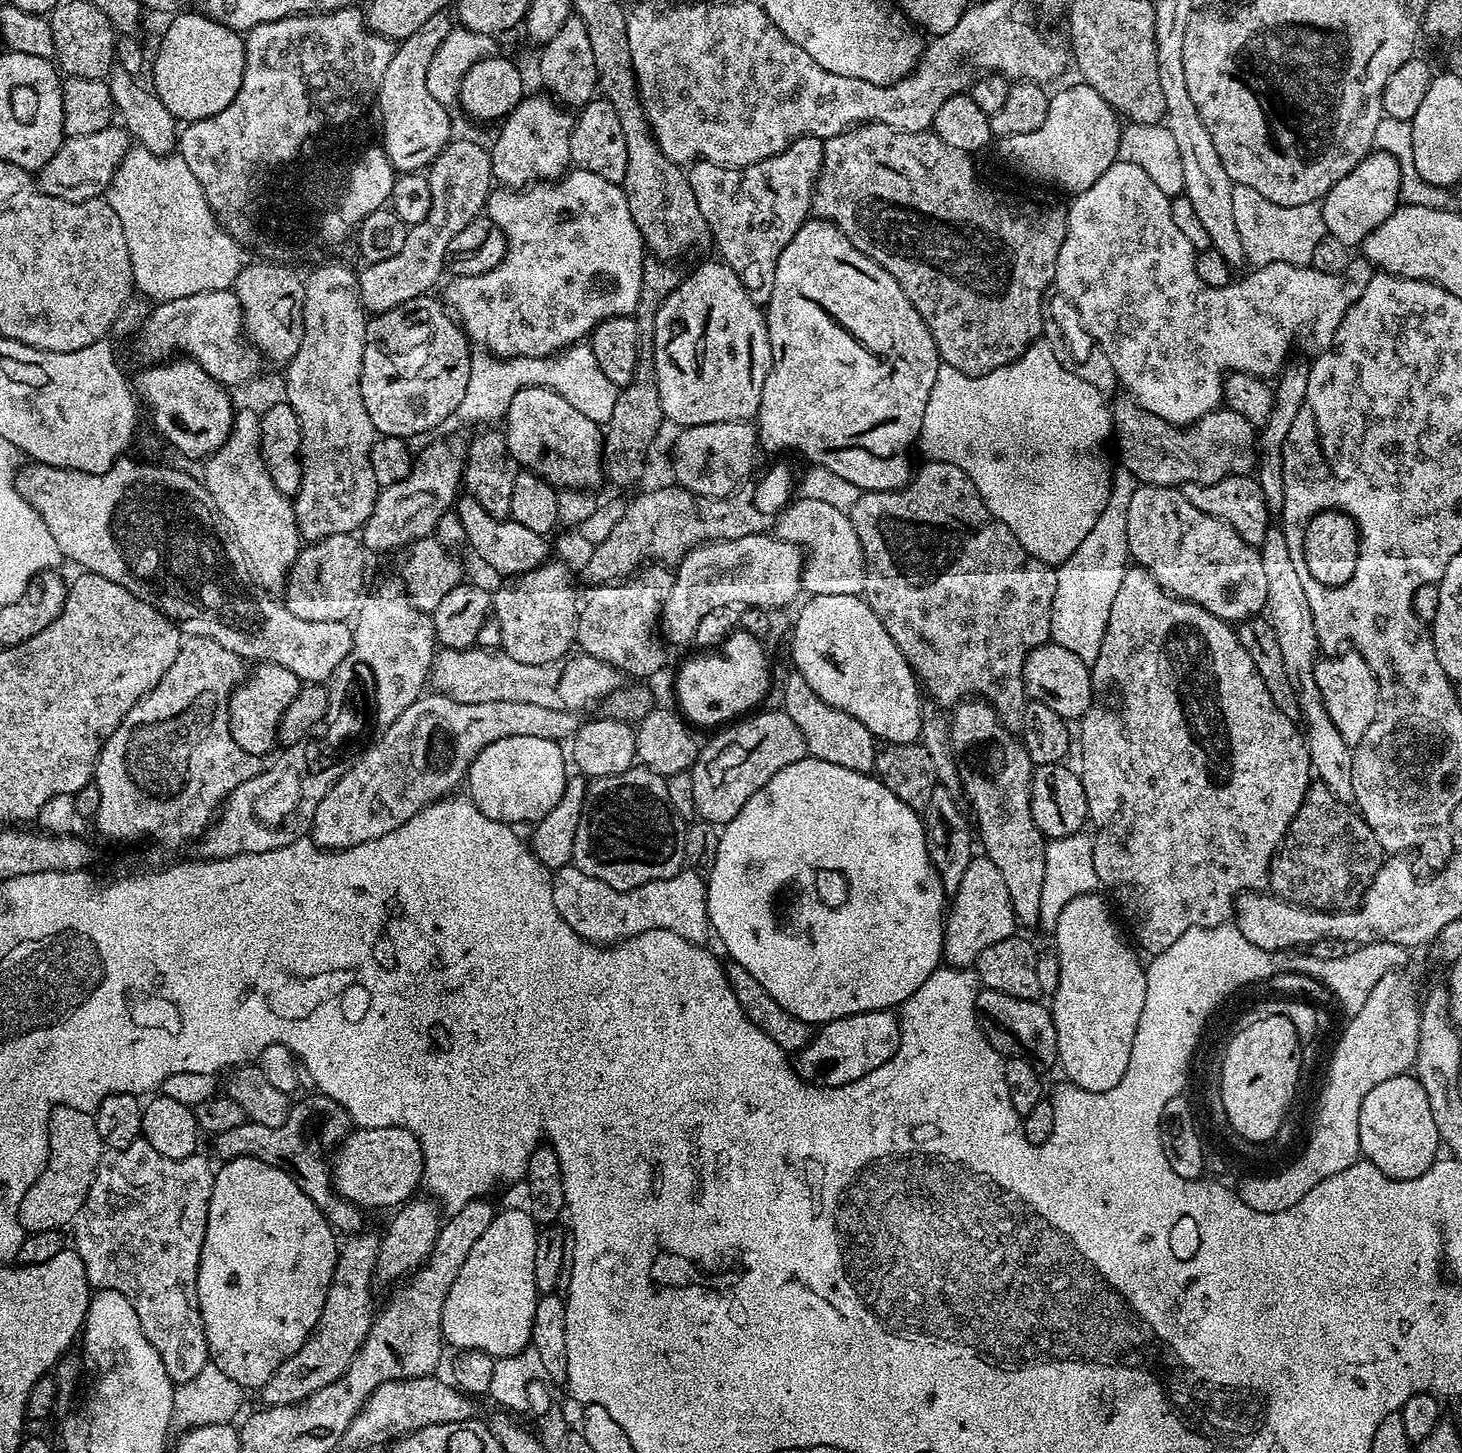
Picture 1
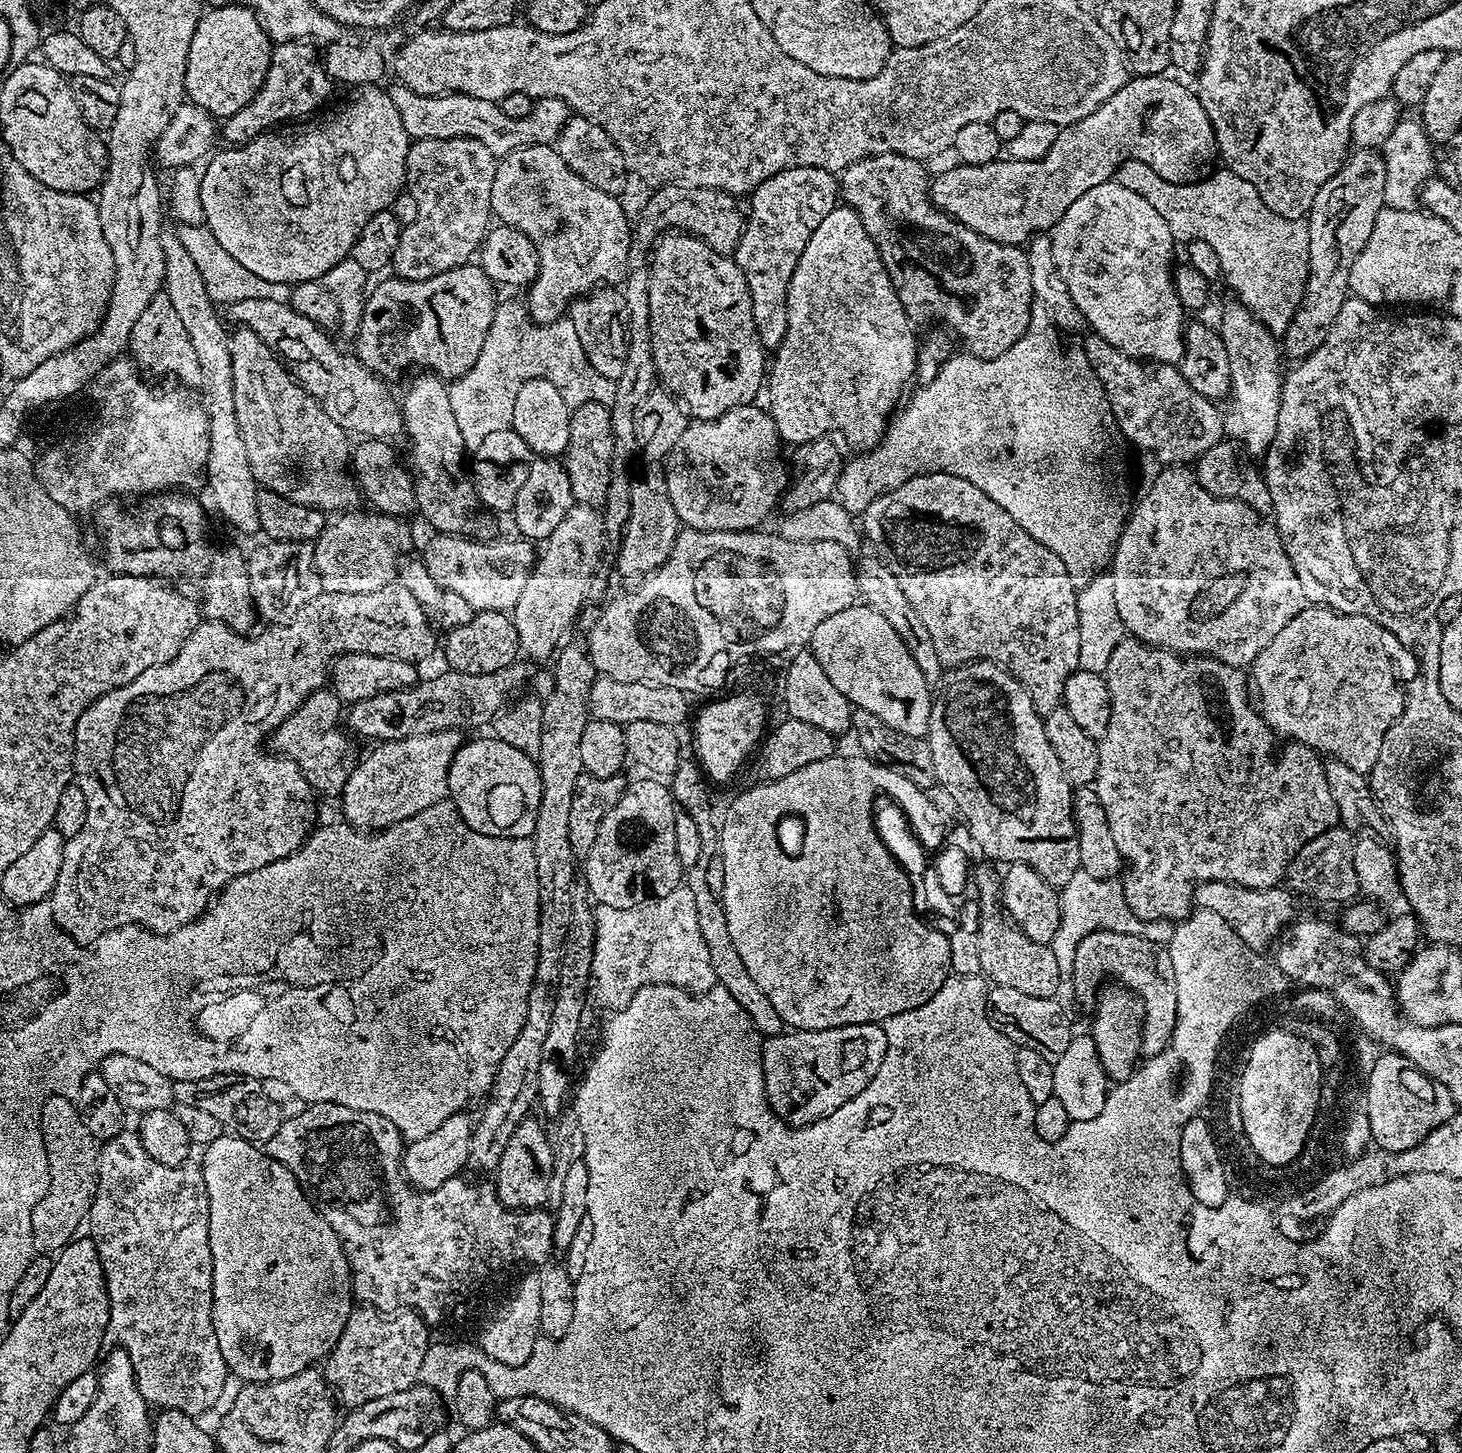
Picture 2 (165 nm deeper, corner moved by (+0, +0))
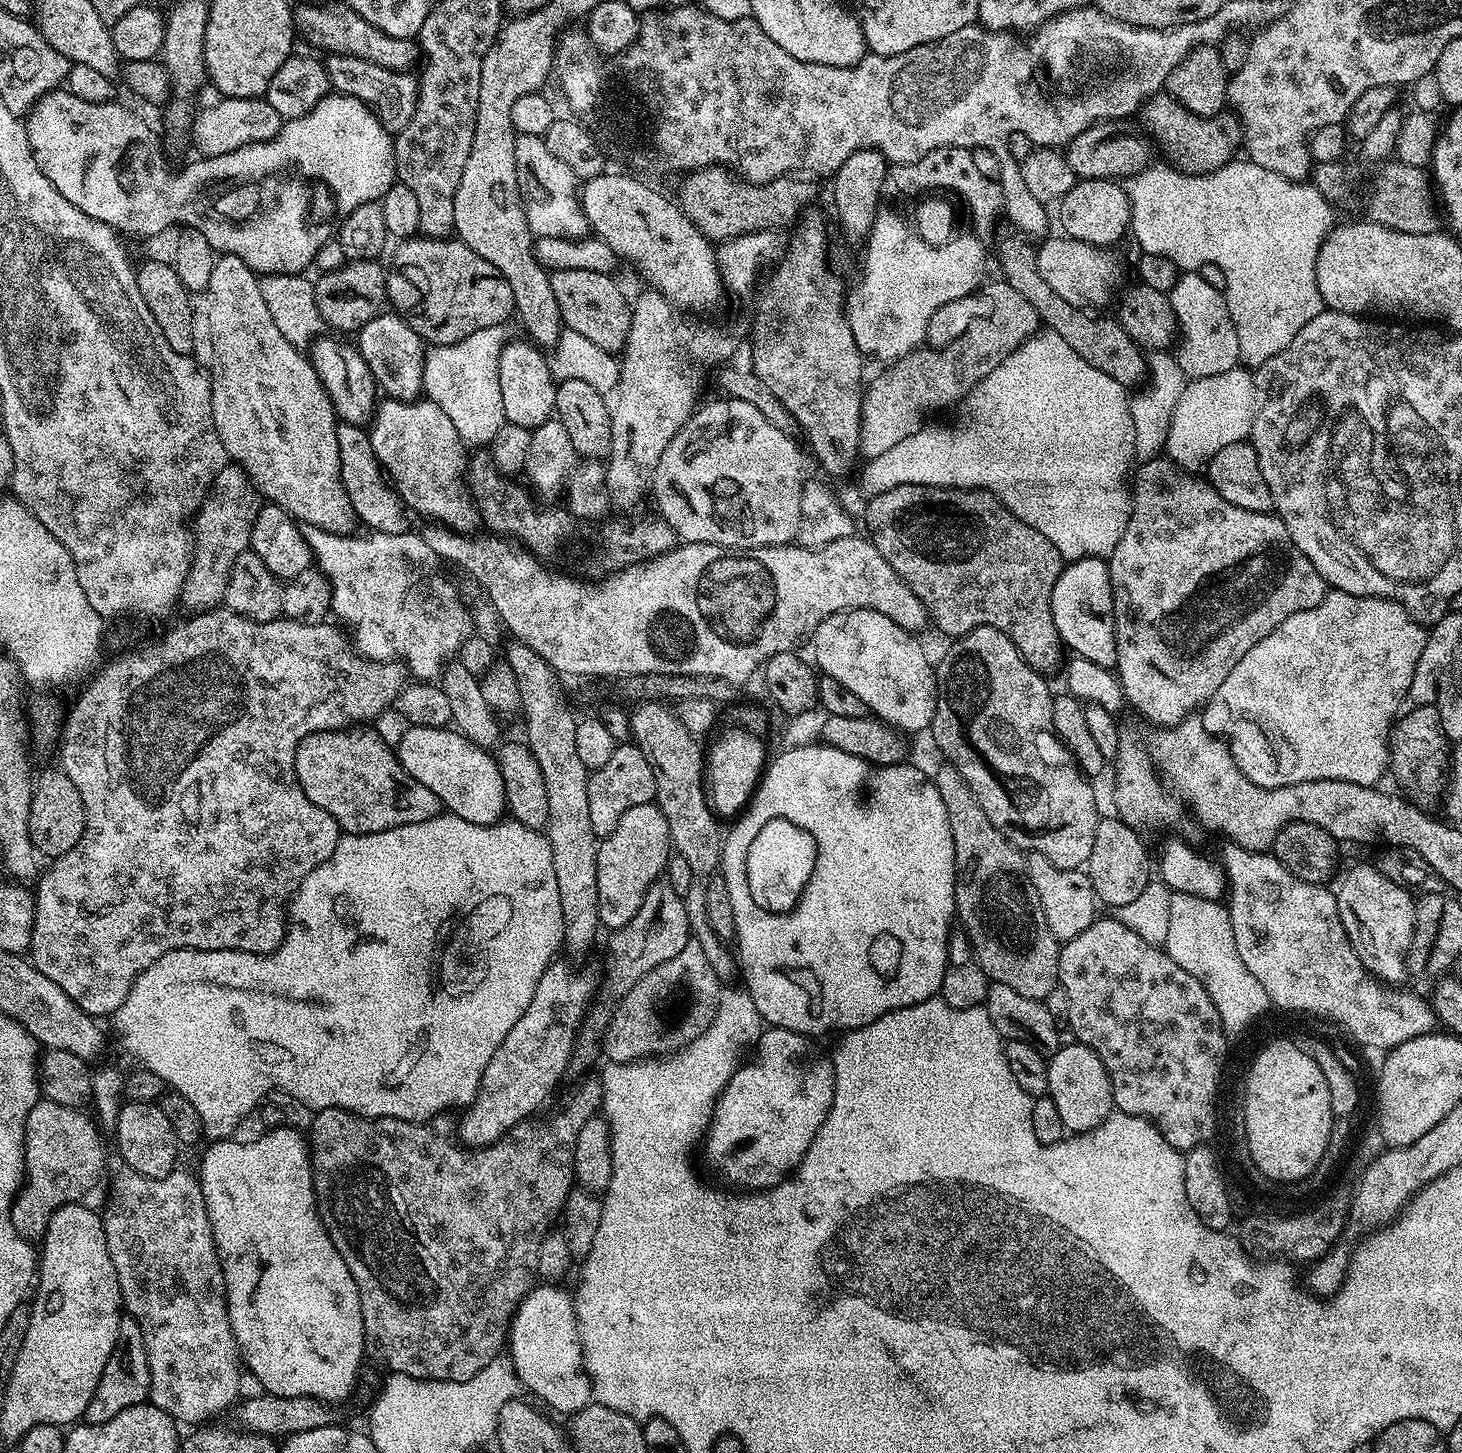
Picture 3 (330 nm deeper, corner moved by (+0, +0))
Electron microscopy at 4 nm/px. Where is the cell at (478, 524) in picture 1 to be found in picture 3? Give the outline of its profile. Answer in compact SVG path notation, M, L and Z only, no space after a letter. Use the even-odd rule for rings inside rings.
M377 314L355 333L360 357L370 366L370 374L377 382L379 391L393 400L414 400L424 387L425 341L399 314Z

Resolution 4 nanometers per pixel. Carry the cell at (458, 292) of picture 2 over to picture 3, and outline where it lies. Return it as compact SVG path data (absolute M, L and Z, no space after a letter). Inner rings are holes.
M420 234L415 238L401 240L395 246L392 265L388 264L386 268L387 303L392 303L396 307L393 309L429 345L453 344L474 334L474 330L504 324L507 316L513 315L516 303L510 282L506 282L506 278L502 278L502 274L494 270L486 258L478 258L478 254L474 254L474 250L470 250L470 246L458 238L433 238Z

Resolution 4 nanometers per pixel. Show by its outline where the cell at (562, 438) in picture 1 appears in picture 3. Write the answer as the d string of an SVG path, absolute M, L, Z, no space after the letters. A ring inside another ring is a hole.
M516 340L513 344L512 341L505 343L498 362L498 382L502 390L505 421L531 430L542 426L542 422L553 419L557 381L552 375L549 357L537 345L524 340Z

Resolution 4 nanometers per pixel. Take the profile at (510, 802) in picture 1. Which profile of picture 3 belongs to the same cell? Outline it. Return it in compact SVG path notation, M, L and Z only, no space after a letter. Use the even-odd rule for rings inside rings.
M451 727L405 729L400 745L394 748L396 757L412 777L437 796L451 815L475 824L495 824L505 815L503 776L497 761L485 749L471 744Z

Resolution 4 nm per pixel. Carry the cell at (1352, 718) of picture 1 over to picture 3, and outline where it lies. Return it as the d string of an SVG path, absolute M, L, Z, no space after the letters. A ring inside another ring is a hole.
M1329 590L1324 595L1324 600L1318 602L1310 610L1302 610L1298 614L1290 614L1286 622L1282 622L1258 646L1252 647L1242 662L1226 674L1226 682L1218 686L1218 690L1203 705L1202 719L1204 728L1214 737L1223 738L1230 742L1232 758L1242 774L1263 788L1281 788L1294 786L1298 782L1314 782L1315 780L1337 780L1357 784L1363 788L1379 785L1380 775L1386 772L1390 764L1390 733L1398 713L1401 711L1400 703L1408 696L1412 688L1412 679L1420 668L1420 659L1424 647L1428 644L1428 632L1425 625L1419 624L1408 611L1398 602L1383 600L1377 596L1355 596L1349 592Z

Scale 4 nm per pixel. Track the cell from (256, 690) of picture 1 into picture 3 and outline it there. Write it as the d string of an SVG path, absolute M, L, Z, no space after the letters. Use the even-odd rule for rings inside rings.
M352 726L334 732L312 732L296 748L296 777L310 802L322 806L338 822L341 833L361 836L394 830L403 824L426 822L441 815L442 805L436 795L404 769L395 751L372 729Z

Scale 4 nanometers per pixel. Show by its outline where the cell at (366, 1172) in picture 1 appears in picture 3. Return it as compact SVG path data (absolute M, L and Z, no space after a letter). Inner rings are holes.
M553 962L538 978L538 986L534 990L534 998L530 998L530 1006L510 1026L510 1034L502 1038L502 1046L494 1050L494 1058L486 1062L486 1070L480 1079L480 1089L472 1103L463 1109L464 1117L460 1120L460 1132L458 1140L461 1145L473 1148L487 1148L488 1145L501 1140L508 1131L529 1119L544 1104L544 1099L556 1088L556 1083L564 1076L568 1063L573 1063L576 1045L580 1034L580 1028L584 1025L584 1018L588 1015L588 1009L594 1003L594 997L598 992L598 980L588 972L575 968L572 964L560 964Z

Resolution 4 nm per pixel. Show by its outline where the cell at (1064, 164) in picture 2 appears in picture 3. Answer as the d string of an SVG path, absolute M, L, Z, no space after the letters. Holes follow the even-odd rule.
M1167 94L1148 97L1142 108L1143 112L1144 120L1148 123L1149 133L1147 132L1147 135L1153 141L1156 139L1166 151L1177 158L1174 164L1179 171L1189 174L1213 172L1233 159L1226 148L1224 136L1218 132L1218 128L1212 124L1206 124L1206 122L1210 122L1210 116L1190 114L1178 101L1173 100Z

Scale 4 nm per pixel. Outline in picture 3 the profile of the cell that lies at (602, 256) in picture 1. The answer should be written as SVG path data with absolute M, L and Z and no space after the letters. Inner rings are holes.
M517 135L514 146L514 162L518 162L518 186L520 194L524 197L524 213L530 230L536 236L557 236L578 240L581 236L589 235L588 219L580 205L578 181L570 166L565 166L550 150L546 150L543 139L539 136Z

